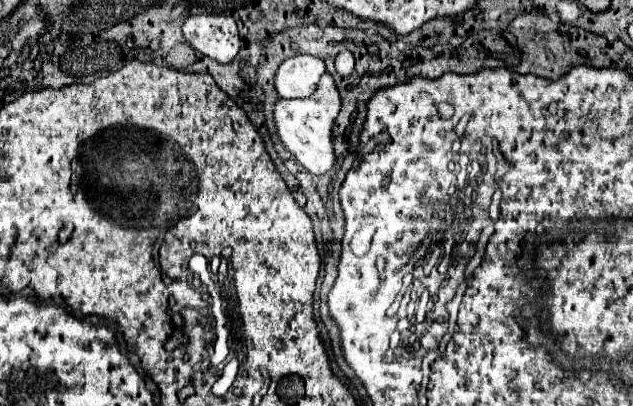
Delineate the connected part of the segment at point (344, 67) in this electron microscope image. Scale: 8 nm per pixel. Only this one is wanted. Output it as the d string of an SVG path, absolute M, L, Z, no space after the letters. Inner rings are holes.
M340 52L336 56L336 70L340 76L348 76L354 70L354 56L350 52Z

